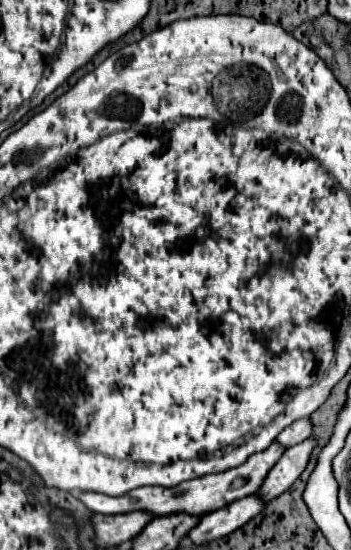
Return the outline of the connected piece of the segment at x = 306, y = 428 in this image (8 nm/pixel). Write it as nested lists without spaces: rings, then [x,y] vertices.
[[[301,418],[301,420],[295,420],[293,424],[289,424],[277,436],[277,442],[281,442],[285,448],[291,448],[291,446],[307,440],[311,434],[313,434],[313,422],[311,422],[311,418]]]

